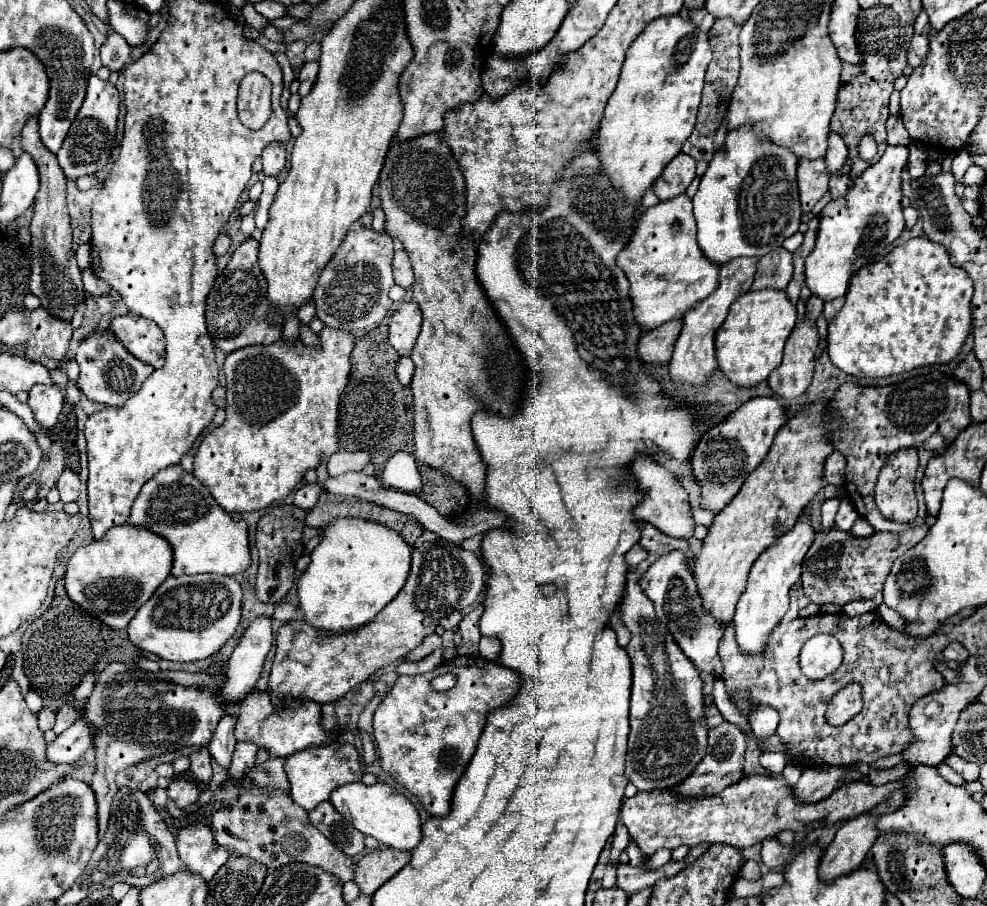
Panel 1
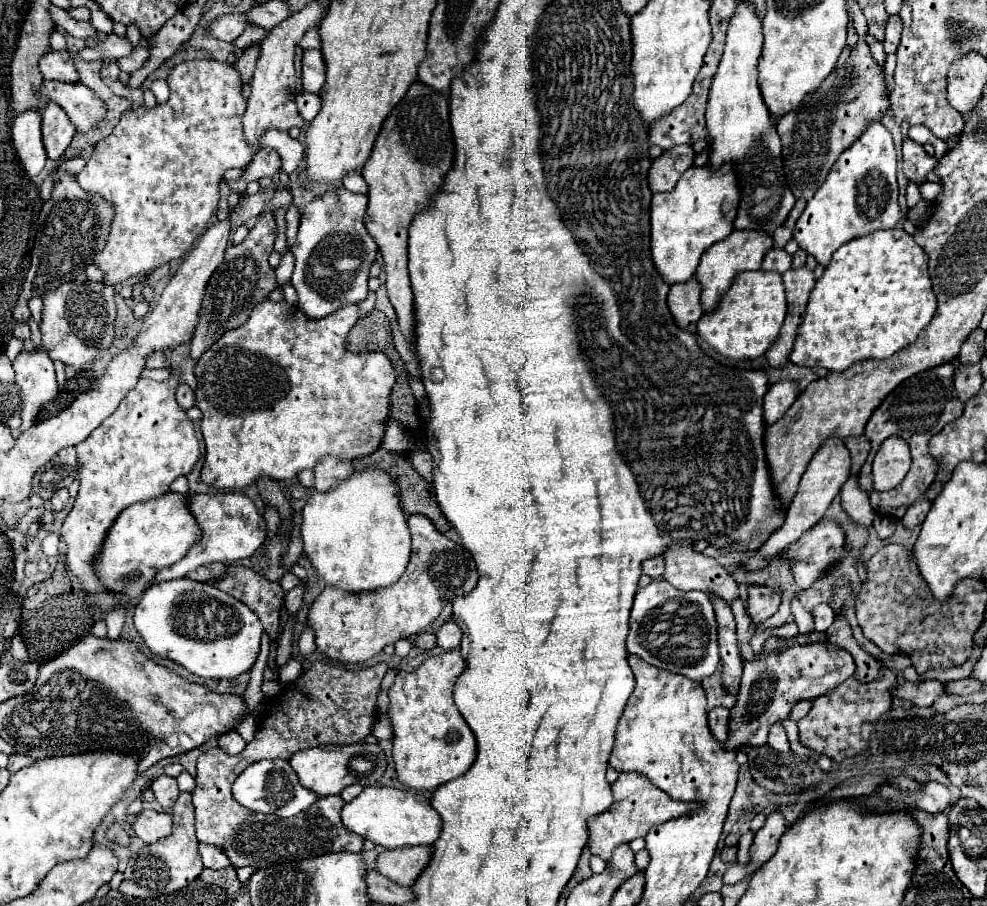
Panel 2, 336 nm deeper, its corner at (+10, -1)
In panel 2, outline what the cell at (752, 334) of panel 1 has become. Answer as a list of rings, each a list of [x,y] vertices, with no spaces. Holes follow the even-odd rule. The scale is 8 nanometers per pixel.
[[[740,272],[714,312],[706,312],[696,326],[696,334],[722,356],[742,360],[758,358],[776,340],[786,316],[786,293],[778,272]]]

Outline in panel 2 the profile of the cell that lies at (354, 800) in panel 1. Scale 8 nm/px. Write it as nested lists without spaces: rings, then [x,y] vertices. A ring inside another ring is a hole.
[[[366,786],[352,802],[344,804],[342,820],[352,832],[384,848],[434,844],[442,830],[442,820],[438,812],[434,812],[434,808],[430,806],[428,798],[424,798],[422,794],[410,792],[410,790],[384,788],[384,786],[382,788]]]

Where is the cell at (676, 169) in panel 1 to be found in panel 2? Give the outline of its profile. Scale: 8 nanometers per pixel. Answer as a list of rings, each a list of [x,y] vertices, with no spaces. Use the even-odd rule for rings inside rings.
[[[680,144],[664,150],[652,160],[648,172],[648,186],[652,192],[668,192],[676,186],[678,178],[692,166],[694,150],[690,144]]]

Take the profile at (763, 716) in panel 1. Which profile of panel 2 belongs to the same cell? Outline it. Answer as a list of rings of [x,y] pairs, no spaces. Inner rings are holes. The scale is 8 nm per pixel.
[[[654,580],[646,588],[638,588],[632,614],[630,614],[630,636],[628,652],[644,658],[648,664],[668,670],[672,674],[682,674],[692,680],[702,680],[716,672],[720,664],[718,642],[716,642],[716,618],[710,598],[704,592],[682,592],[676,590],[666,580]],[[672,598],[678,600],[678,612],[652,612],[662,608]]]

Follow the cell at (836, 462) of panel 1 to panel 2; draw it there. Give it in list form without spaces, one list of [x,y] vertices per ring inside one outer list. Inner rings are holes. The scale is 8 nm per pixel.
[[[850,436],[850,438],[846,438],[846,446],[852,454],[852,474],[858,474],[868,458],[870,440],[866,436]]]

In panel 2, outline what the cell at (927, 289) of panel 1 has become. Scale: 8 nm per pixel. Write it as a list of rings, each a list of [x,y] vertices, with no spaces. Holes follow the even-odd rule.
[[[902,228],[878,230],[866,236],[858,236],[842,244],[824,274],[816,280],[810,292],[806,316],[798,326],[794,348],[788,360],[796,366],[824,366],[828,370],[844,370],[854,362],[876,358],[890,358],[894,352],[912,344],[920,330],[924,330],[936,312],[936,296],[928,280],[928,256]]]

